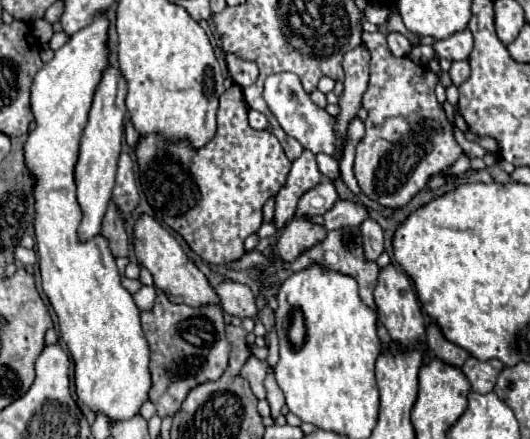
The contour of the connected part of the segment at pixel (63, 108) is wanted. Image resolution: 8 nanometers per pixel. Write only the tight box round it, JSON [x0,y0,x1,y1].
[25,16,151,420]

